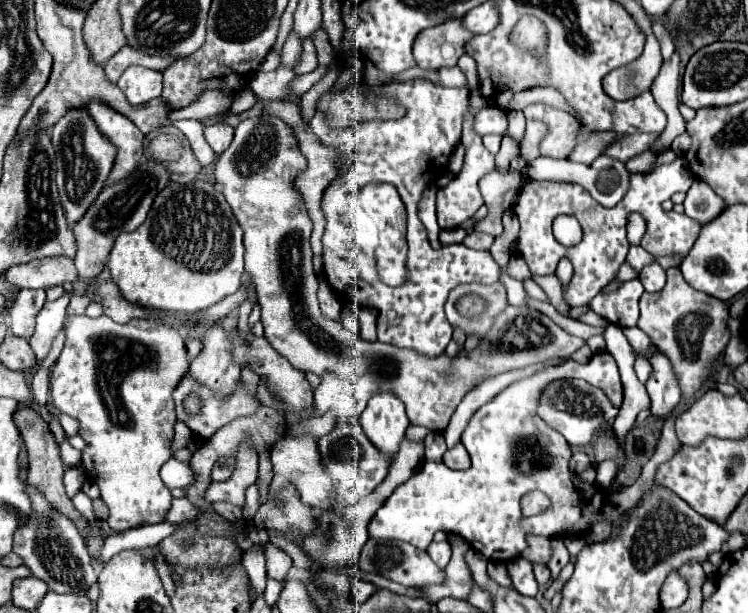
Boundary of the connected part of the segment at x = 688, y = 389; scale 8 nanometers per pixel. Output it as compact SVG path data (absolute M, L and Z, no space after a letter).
M678 267L668 269L668 281L662 291L644 293L640 297L638 327L652 339L658 351L670 359L684 403L690 403L694 393L710 377L714 363L720 359L732 337L728 331L728 305L684 283Z

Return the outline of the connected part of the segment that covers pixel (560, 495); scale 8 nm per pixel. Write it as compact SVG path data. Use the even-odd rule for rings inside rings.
M606 351L596 353L586 365L568 359L560 367L548 367L532 377L512 383L492 401L482 405L462 433L462 445L472 457L472 467L466 471L452 471L440 463L426 461L412 479L394 489L392 497L388 497L370 519L370 537L398 539L412 543L418 549L426 549L436 531L456 533L486 559L512 561L526 549L526 535L554 537L570 533L584 517L584 489L590 485L570 471L568 461L572 451L566 439L536 415L538 391L554 379L566 377L580 377L602 389L616 407L622 405L618 365ZM522 465L532 465L534 469L524 473L520 469ZM534 489L548 495L550 507L540 515L524 517L520 513L520 497Z

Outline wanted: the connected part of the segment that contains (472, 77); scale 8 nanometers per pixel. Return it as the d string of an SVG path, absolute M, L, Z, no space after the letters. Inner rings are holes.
M462 55L460 57L460 61L458 61L458 67L466 73L466 77L468 77L468 87L474 91L474 89L478 89L480 87L480 83L478 83L478 71L476 71L476 61L470 57L470 55Z

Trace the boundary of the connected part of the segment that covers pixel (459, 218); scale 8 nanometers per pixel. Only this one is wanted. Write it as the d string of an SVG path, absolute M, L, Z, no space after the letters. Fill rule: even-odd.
M469 105L462 125L462 143L466 145L466 157L470 155L470 159L474 159L472 155L478 155L478 167L462 167L462 171L446 185L438 189L438 199L436 199L436 217L438 217L438 225L440 229L454 229L460 223L464 223L466 219L470 219L474 215L474 211L484 205L484 200L480 191L478 191L478 181L492 171L494 167L494 155L482 145L482 137L474 133L474 116Z

